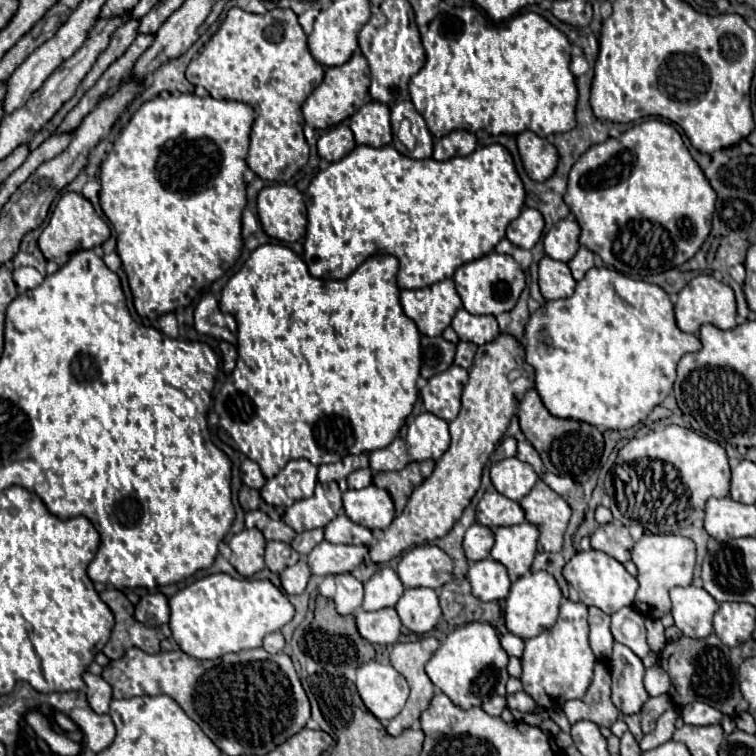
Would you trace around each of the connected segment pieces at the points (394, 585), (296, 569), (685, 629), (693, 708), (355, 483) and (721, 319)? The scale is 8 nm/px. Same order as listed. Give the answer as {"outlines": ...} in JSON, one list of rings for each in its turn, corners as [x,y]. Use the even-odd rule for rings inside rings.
{"outlines":[[[[391,567],[379,569],[367,583],[365,583],[365,611],[379,611],[385,607],[395,607],[401,593],[405,591],[399,575]]],[[[301,557],[295,565],[287,567],[279,577],[281,577],[281,585],[283,585],[287,595],[299,595],[299,593],[305,591],[309,575],[311,575],[311,571],[305,565],[305,559]]],[[[675,587],[669,591],[673,601],[671,615],[675,619],[675,627],[687,637],[707,637],[711,629],[711,619],[719,609],[719,603],[705,589],[689,587]]],[[[689,703],[683,707],[681,717],[685,725],[713,725],[721,721],[721,713],[705,703]]],[[[357,469],[347,477],[347,485],[351,489],[363,489],[363,487],[367,487],[371,483],[371,477],[373,477],[371,469]]],[[[699,275],[695,279],[691,279],[681,291],[679,291],[679,299],[675,303],[675,319],[677,319],[677,327],[685,333],[693,333],[697,335],[699,327],[703,323],[711,323],[717,329],[733,329],[737,325],[735,321],[737,311],[735,311],[735,295],[733,289],[717,279],[713,279],[711,275]]]]}

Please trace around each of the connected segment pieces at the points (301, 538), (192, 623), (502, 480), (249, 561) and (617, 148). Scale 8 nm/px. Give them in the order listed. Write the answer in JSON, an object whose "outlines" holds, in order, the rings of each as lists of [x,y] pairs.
{"outlines":[[[[311,529],[311,531],[303,531],[299,533],[293,541],[291,547],[299,553],[299,555],[307,555],[317,543],[323,541],[323,529]]],[[[225,573],[207,575],[169,597],[169,629],[179,649],[193,659],[217,659],[225,653],[261,647],[265,635],[279,631],[295,615],[287,595],[265,579],[233,579]]],[[[517,457],[503,459],[491,467],[493,487],[511,501],[519,501],[525,497],[533,485],[537,483],[537,473],[529,463],[519,461]]],[[[243,529],[229,541],[229,563],[239,575],[251,577],[263,569],[263,533],[259,529]]],[[[663,121],[637,123],[621,137],[589,147],[573,165],[565,193],[565,203],[581,227],[579,243],[633,279],[689,261],[711,231],[715,199],[679,131]]]]}

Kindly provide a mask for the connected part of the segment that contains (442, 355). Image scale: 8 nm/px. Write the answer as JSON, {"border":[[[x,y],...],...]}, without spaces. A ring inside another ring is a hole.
{"border":[[[421,337],[421,375],[425,379],[443,373],[455,357],[455,345],[443,337]]]}

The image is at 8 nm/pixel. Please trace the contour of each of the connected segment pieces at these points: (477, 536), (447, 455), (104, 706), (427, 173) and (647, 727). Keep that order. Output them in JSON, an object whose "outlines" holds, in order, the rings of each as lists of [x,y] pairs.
{"outlines":[[[[473,523],[463,539],[463,551],[469,563],[473,561],[481,561],[489,557],[489,551],[493,547],[495,539],[493,539],[493,531],[481,523]]],[[[497,335],[491,343],[485,343],[477,349],[473,367],[469,369],[469,383],[463,387],[461,411],[449,423],[449,449],[437,461],[431,477],[413,489],[407,507],[383,531],[381,539],[373,545],[367,545],[367,565],[385,563],[401,555],[405,549],[441,539],[455,525],[455,521],[461,519],[463,509],[471,503],[475,491],[479,489],[483,465],[505,435],[525,391],[533,385],[531,375],[535,377],[535,369],[525,363],[523,347],[519,347],[509,335]]],[[[89,671],[83,673],[83,681],[87,685],[87,701],[91,705],[91,709],[95,713],[107,713],[109,711],[109,703],[111,703],[111,685],[99,677],[99,675],[91,675]]],[[[495,143],[495,145],[487,145],[487,147],[479,147],[475,149],[471,155],[467,157],[453,157],[449,161],[435,161],[435,159],[409,159],[405,155],[401,155],[395,147],[385,145],[385,147],[369,147],[369,145],[357,145],[349,155],[345,155],[341,161],[331,163],[325,171],[321,171],[311,185],[307,187],[305,193],[305,203],[307,203],[307,235],[305,235],[305,243],[303,243],[303,259],[307,263],[307,269],[313,277],[319,279],[347,279],[367,257],[371,255],[379,255],[379,253],[387,253],[393,255],[401,261],[401,277],[399,277],[399,287],[401,289],[421,289],[421,287],[429,287],[437,281],[443,279],[451,279],[455,269],[463,263],[469,263],[473,259],[479,259],[487,253],[491,253],[495,249],[495,245],[505,237],[505,229],[507,225],[519,217],[521,209],[523,209],[523,199],[525,199],[525,191],[523,191],[523,183],[515,171],[513,159],[509,155],[509,151]]],[[[659,695],[659,697],[649,697],[649,701],[643,705],[639,717],[641,717],[641,729],[643,733],[649,733],[655,729],[655,721],[659,719],[659,715],[671,705],[671,699],[667,695]]]]}

